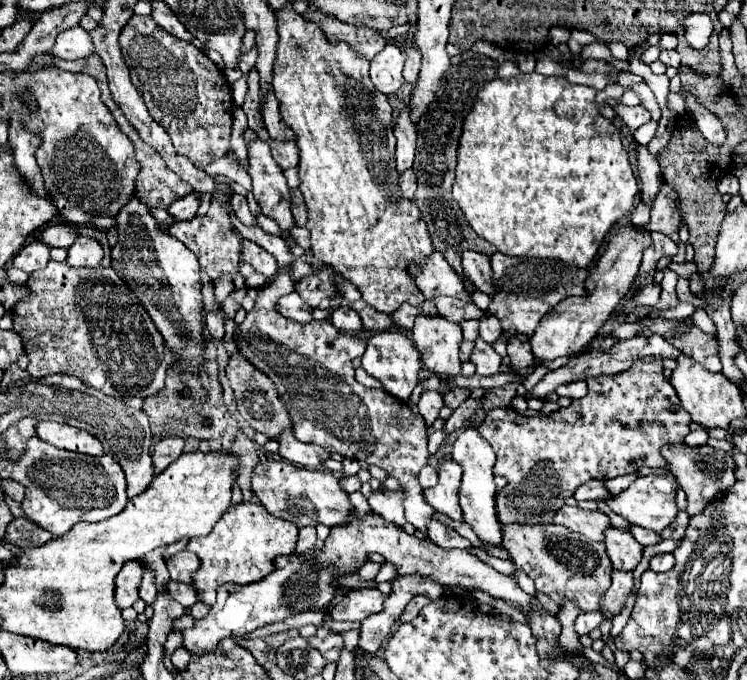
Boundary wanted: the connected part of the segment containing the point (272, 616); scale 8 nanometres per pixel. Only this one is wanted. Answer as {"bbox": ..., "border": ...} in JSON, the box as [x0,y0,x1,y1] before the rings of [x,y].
{"bbox":[183,511,561,657],"border":[[[353,511],[345,525],[331,527],[331,533],[325,539],[323,549],[313,549],[305,555],[277,557],[273,571],[265,579],[259,579],[249,585],[235,585],[235,583],[221,585],[217,589],[217,603],[211,607],[209,615],[199,619],[191,629],[183,631],[183,645],[191,653],[203,653],[213,649],[225,637],[243,637],[259,627],[285,621],[297,613],[321,611],[333,601],[335,581],[343,575],[357,573],[369,561],[371,553],[383,555],[387,563],[395,565],[399,575],[417,571],[419,575],[429,575],[437,579],[437,583],[441,585],[461,585],[465,589],[481,589],[493,597],[521,605],[521,611],[529,617],[531,621],[529,627],[537,637],[539,657],[557,655],[557,651],[553,651],[553,643],[561,631],[561,625],[537,603],[535,597],[527,595],[513,577],[497,573],[493,567],[485,565],[479,557],[471,555],[465,549],[443,549],[431,541],[421,541],[415,535],[407,535],[401,527],[385,521],[381,515],[373,511],[369,511],[363,517],[357,511]]]}

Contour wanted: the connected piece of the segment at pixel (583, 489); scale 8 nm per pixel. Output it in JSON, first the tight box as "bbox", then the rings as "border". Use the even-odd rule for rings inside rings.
{"bbox":[575,481,609,501],"border":[[[589,481],[583,483],[577,491],[575,491],[575,499],[583,501],[583,499],[607,499],[609,491],[605,489],[605,485],[601,481]]]}

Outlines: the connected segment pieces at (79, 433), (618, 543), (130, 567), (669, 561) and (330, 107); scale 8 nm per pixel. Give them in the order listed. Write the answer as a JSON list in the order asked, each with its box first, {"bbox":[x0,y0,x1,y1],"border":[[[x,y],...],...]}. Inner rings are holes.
[{"bbox":[37,421,103,455],"border":[[[39,421],[37,435],[59,449],[69,449],[69,451],[87,453],[87,455],[103,455],[103,445],[95,435],[91,435],[89,431],[71,427],[67,423]]]},{"bbox":[605,527,643,571],"border":[[[615,527],[605,533],[605,547],[613,569],[617,571],[633,571],[643,557],[643,545],[635,541],[629,531],[621,531]]]},{"bbox":[115,561,141,609],"border":[[[129,561],[123,565],[115,579],[115,603],[119,609],[131,607],[139,599],[139,583],[141,583],[141,563]]]},{"bbox":[649,553,675,573],"border":[[[663,553],[663,555],[655,555],[649,563],[649,569],[657,571],[657,573],[665,573],[665,571],[671,571],[675,565],[675,557],[673,553]]]},{"bbox":[273,3,433,313],"border":[[[291,3],[275,11],[275,17],[279,43],[273,67],[273,91],[281,105],[283,121],[297,135],[297,169],[301,179],[299,191],[307,203],[307,229],[311,233],[313,255],[319,261],[335,267],[339,275],[349,279],[361,291],[363,301],[381,313],[393,313],[397,307],[401,307],[401,303],[423,303],[425,297],[413,283],[407,265],[413,259],[421,261],[425,255],[431,255],[433,245],[417,205],[403,203],[401,193],[397,191],[399,173],[395,169],[393,107],[389,97],[381,91],[375,91],[375,85],[369,79],[369,61],[349,43],[329,41],[321,25],[303,19],[303,15],[293,11]]]}]

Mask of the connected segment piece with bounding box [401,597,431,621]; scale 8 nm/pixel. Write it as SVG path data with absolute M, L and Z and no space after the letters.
M417 597L417 599L413 599L413 601L409 603L409 607L407 607L401 615L409 615L409 621L411 621L411 619L415 619L415 615L417 615L427 603L431 603L431 601L425 599L425 597Z

